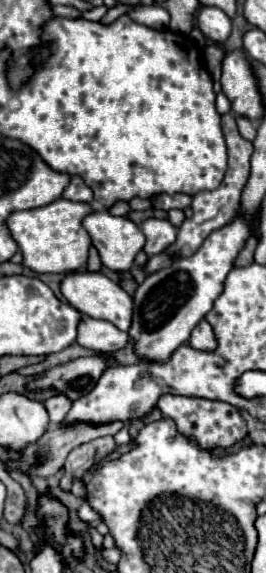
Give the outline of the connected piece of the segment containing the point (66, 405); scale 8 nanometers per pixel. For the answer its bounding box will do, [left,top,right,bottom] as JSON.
[45,394,71,424]

